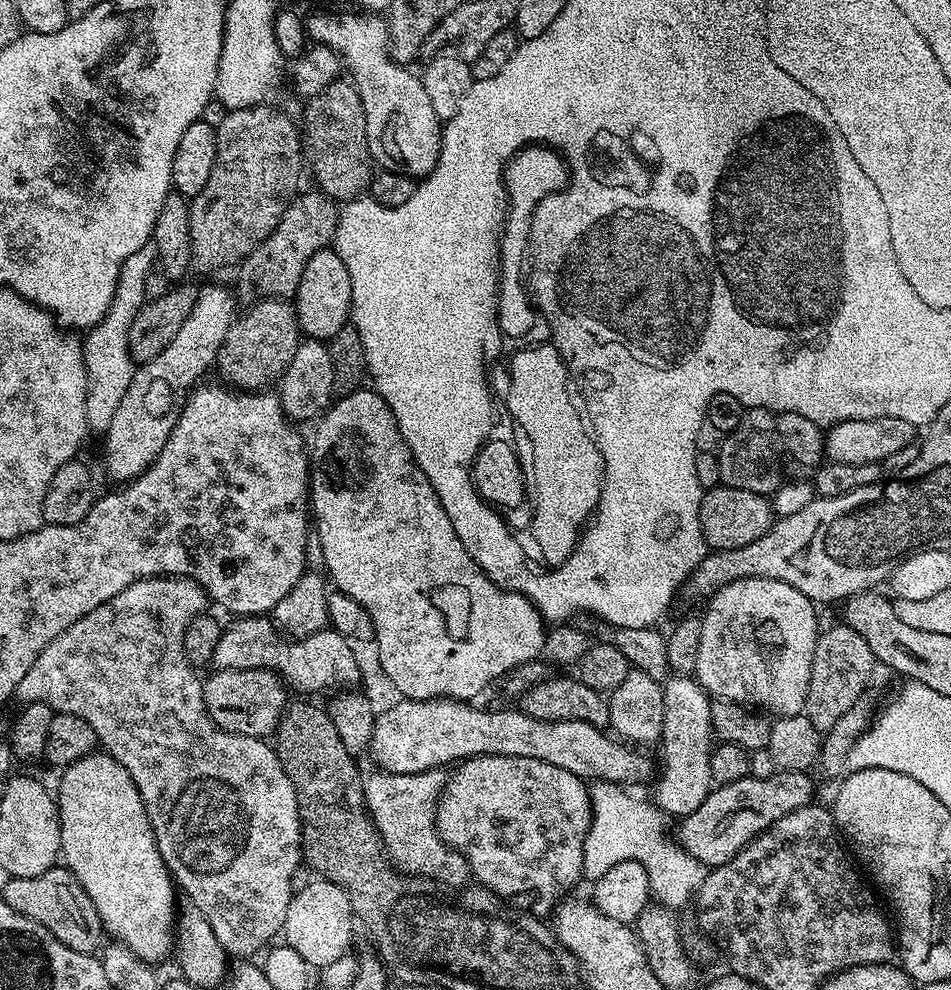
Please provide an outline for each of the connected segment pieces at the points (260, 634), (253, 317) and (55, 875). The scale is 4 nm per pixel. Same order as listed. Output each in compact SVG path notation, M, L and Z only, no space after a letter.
M267 615L241 616L231 621L233 624L223 629L218 638L218 647L214 650L211 667L216 670L258 670L266 668L275 672L293 693L328 692L339 694L345 690L357 687L360 680L360 664L356 661L357 649L342 634L338 634L332 627L323 628L309 636L289 638L272 623Z
M259 300L245 312L248 313L244 317L241 315L226 334L216 355L214 368L215 371L220 371L219 379L233 389L245 392L268 390L282 379L286 366L294 359L294 350L298 350L302 339L300 323L296 317L295 307L287 300Z
M55 866L38 877L11 877L4 880L2 898L6 906L18 910L18 914L26 914L38 926L42 926L58 942L70 946L70 950L78 950L89 954L101 947L102 925L98 918L98 910L94 910L94 902L90 902L90 894L82 890L82 886L69 872L67 867Z

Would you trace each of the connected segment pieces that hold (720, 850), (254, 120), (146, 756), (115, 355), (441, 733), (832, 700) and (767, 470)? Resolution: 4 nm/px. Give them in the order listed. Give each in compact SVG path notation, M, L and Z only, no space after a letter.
M775 771L768 778L743 776L738 782L713 787L712 793L694 810L675 825L674 840L686 854L698 858L709 869L722 866L734 858L755 836L761 836L786 814L813 803L812 780L808 772Z
M267 103L252 108L234 109L227 113L216 129L216 157L210 179L199 194L190 200L190 238L192 268L200 272L216 272L219 268L239 265L254 251L256 245L272 233L284 216L288 205L296 199L302 168L302 132L284 112Z
M155 576L149 580L139 580L122 594L114 594L110 602L102 602L98 610L90 610L86 618L74 622L59 636L38 654L38 662L30 666L26 678L18 682L15 699L21 700L21 705L30 703L45 703L56 714L65 712L82 718L94 730L99 747L108 755L114 757L122 766L126 766L126 774L134 778L134 786L138 786L138 794L142 798L142 806L146 806L146 818L150 818L150 826L154 830L156 845L160 851L160 857L172 873L173 881L178 885L179 891L187 899L202 910L206 922L210 922L210 930L214 930L214 938L222 942L225 952L232 958L252 958L260 947L263 949L269 942L281 935L281 928L286 918L287 906L289 906L294 893L292 879L296 876L296 867L302 864L302 821L300 819L300 807L294 786L282 770L282 762L278 758L275 747L267 739L258 736L243 736L226 732L208 717L206 702L204 701L204 686L201 677L196 677L197 669L184 656L182 650L182 638L186 634L186 626L194 622L194 618L205 615L209 611L210 601L208 596L192 580L185 580L182 576Z
M150 242L142 245L136 253L130 254L130 258L122 262L110 310L106 310L102 322L87 329L83 337L84 361L88 375L86 422L93 433L107 432L110 422L114 422L114 410L118 410L122 398L126 398L126 390L130 390L134 371L134 361L130 354L130 326L133 325L134 318L138 318L138 310L142 310L146 303L146 278L153 275L157 264L156 248Z
M400 698L397 701L393 708L388 708L385 712L381 711L377 715L370 745L370 756L380 763L377 765L385 772L418 774L431 768L443 769L444 764L452 766L461 760L469 760L472 756L517 756L518 758L538 758L550 766L562 766L562 770L570 770L570 774L579 776L585 782L608 780L611 784L632 786L628 784L640 784L648 779L651 781L654 776L651 758L643 756L640 753L643 751L639 747L629 746L613 738L607 731L604 733L604 730L597 725L587 724L581 720L539 720L515 707L491 712L488 708L475 708L477 706L475 703L462 700Z
M837 623L837 628L828 628L819 633L814 646L814 662L810 666L810 686L806 690L806 702L803 715L814 722L821 734L828 732L854 702L869 691L868 683L872 680L872 671L878 668L878 661L866 646L866 638L858 634L858 630L849 628L847 624Z
M748 408L742 422L721 440L724 440L718 447L721 485L753 491L767 498L780 489L782 452L776 443L776 416L773 413L766 408Z

